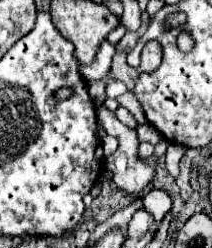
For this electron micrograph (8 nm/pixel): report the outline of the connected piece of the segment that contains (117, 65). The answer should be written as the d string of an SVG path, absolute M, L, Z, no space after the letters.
M115 49L115 55L113 55L113 61L111 61L109 77L111 77L111 79L121 80L129 87L129 91L131 91L131 89L133 89L133 83L135 83L135 77L139 75L139 69L131 69L131 67L125 63L125 57L127 57L125 51Z

